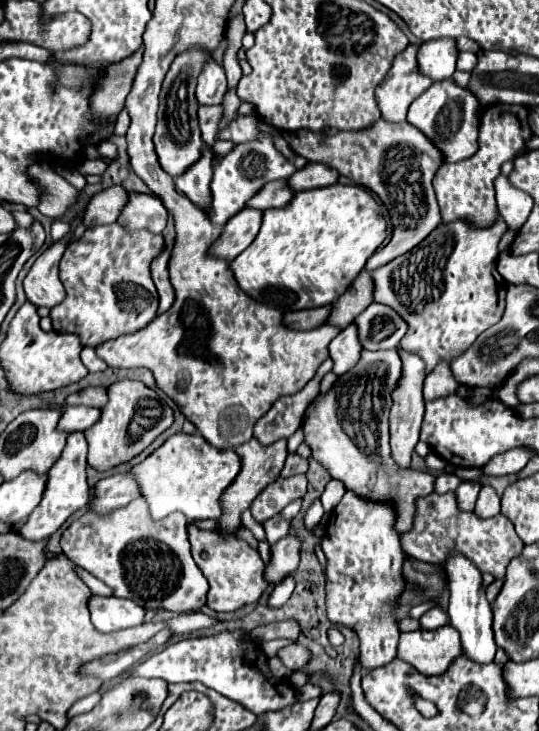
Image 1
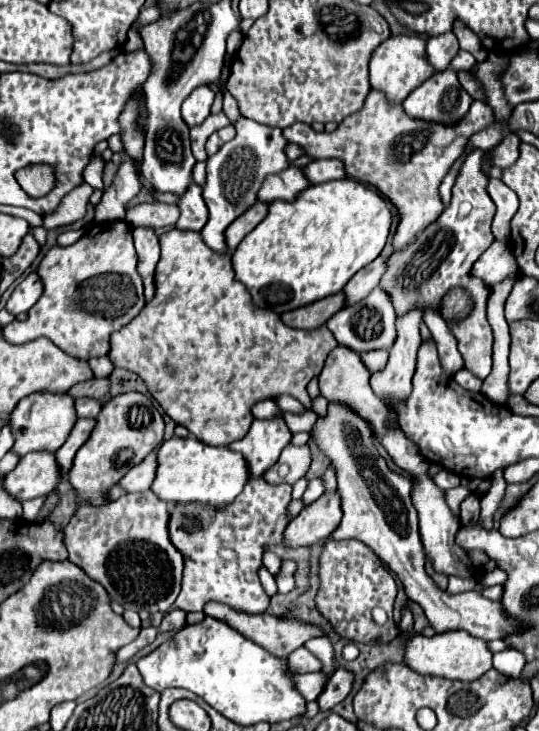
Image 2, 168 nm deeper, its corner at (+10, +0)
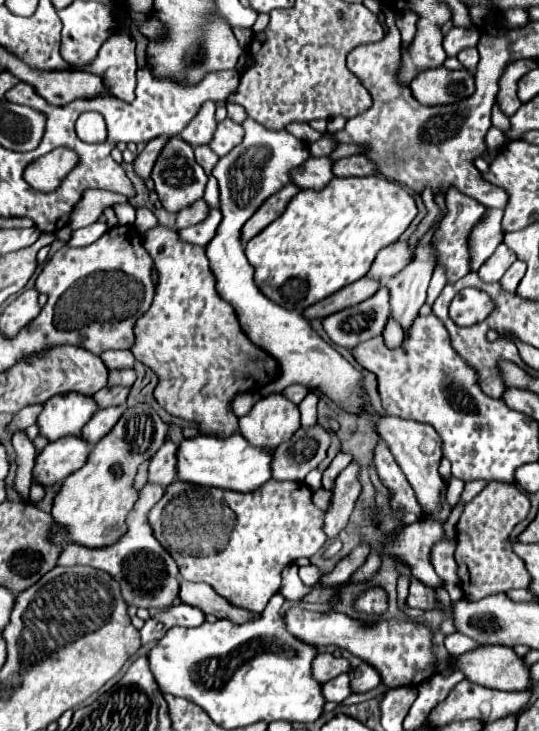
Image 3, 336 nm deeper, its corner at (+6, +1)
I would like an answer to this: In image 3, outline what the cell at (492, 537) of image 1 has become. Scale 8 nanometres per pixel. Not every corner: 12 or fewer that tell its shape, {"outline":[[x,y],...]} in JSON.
{"outline":[[465,482],[461,502],[473,500],[489,482]]}

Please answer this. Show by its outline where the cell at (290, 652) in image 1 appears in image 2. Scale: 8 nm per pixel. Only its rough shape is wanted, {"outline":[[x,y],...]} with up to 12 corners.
{"outline":[[305,649],[289,655],[293,673],[321,671],[321,663]]}

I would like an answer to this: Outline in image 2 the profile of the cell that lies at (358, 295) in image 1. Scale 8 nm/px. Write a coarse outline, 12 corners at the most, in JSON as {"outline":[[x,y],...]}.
{"outline":[[383,255],[343,287],[345,307],[363,301],[385,271]]}

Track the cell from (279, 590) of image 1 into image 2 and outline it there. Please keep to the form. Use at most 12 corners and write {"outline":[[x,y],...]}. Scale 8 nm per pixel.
{"outline":[[283,561],[275,577],[279,593],[295,587],[295,563]]}

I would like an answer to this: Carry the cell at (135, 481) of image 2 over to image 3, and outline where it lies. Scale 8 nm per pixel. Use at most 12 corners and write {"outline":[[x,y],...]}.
{"outline":[[165,442],[149,464],[149,482],[177,478],[177,444]]}

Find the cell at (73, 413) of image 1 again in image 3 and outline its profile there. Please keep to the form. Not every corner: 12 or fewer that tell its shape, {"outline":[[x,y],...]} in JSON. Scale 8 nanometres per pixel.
{"outline":[[107,386],[93,394],[99,408],[121,406],[127,386]]}

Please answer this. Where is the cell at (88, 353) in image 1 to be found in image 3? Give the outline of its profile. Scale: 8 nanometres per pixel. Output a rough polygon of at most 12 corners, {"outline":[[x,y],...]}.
{"outline":[[107,350],[101,354],[109,370],[131,368],[131,350]]}

